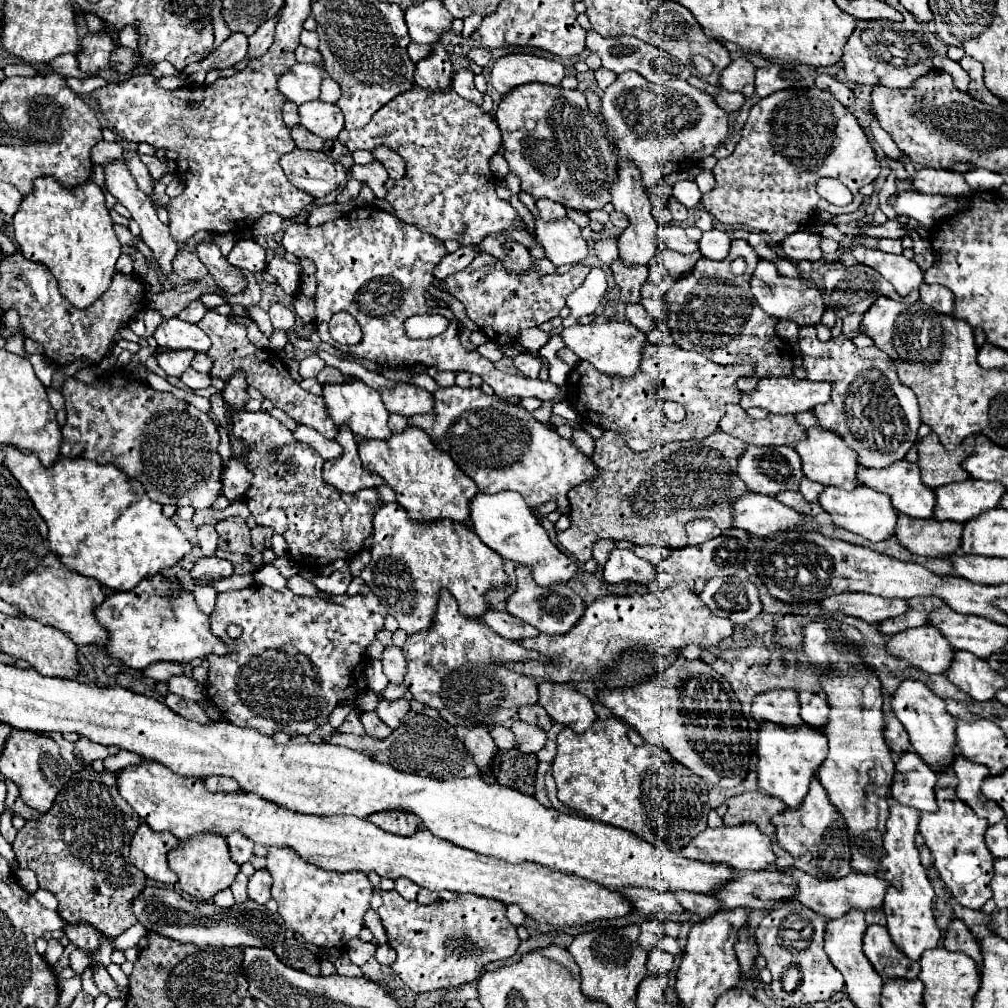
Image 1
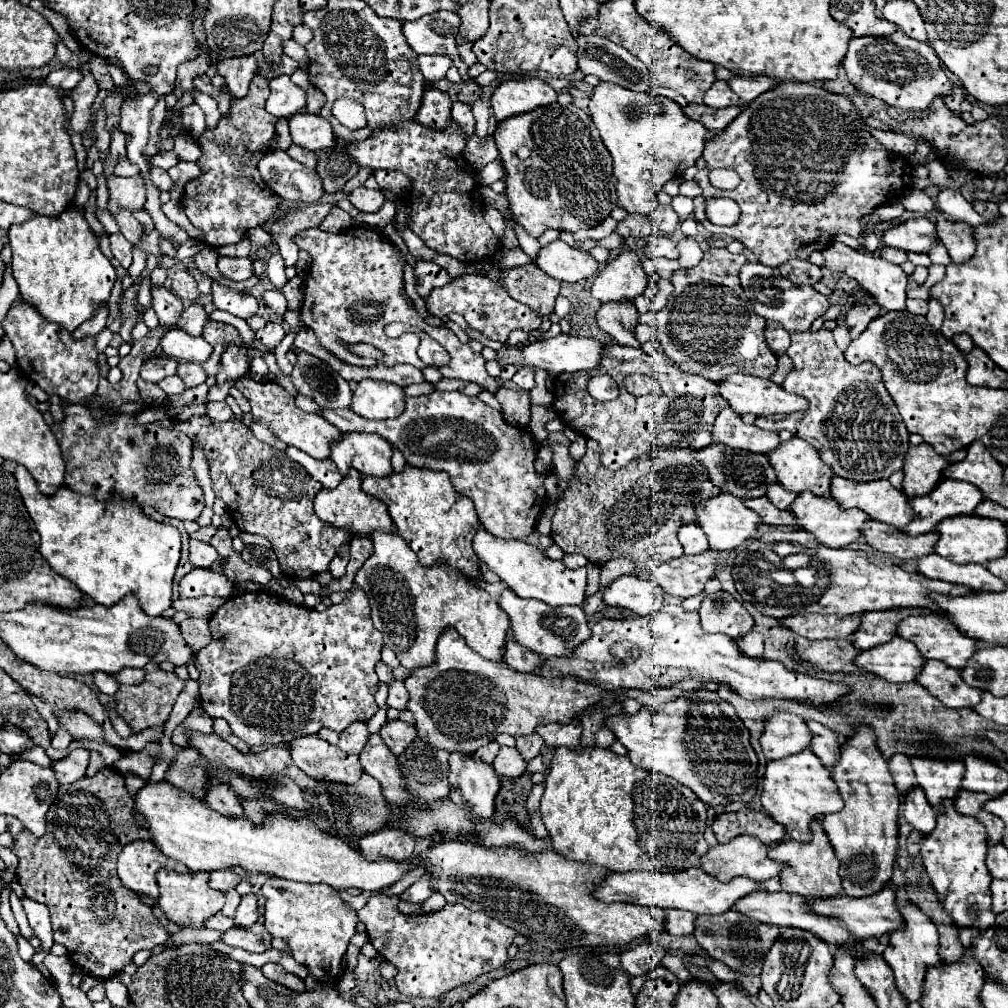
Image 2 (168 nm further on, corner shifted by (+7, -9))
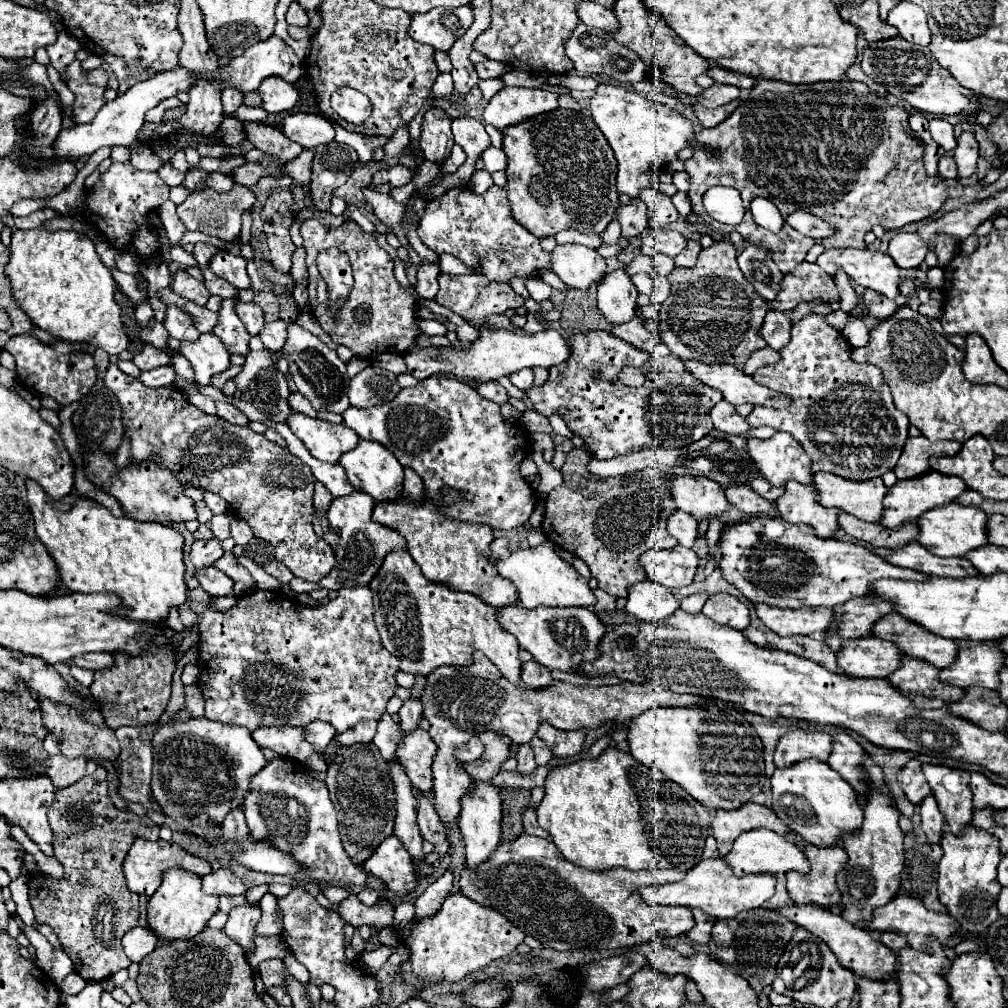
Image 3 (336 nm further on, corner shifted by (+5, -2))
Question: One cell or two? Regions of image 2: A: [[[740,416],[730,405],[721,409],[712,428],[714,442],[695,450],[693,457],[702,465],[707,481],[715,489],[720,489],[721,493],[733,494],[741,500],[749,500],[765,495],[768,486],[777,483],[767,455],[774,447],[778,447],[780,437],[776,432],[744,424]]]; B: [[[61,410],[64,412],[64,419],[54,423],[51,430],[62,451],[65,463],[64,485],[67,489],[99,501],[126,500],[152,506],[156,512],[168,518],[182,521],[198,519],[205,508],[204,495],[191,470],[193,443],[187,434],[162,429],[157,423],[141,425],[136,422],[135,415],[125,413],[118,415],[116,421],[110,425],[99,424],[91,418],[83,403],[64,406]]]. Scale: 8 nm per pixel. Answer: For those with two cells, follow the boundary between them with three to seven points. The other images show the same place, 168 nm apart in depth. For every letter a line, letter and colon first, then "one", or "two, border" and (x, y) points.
A: two, border (714, 442), (740, 448), (766, 455)
B: one

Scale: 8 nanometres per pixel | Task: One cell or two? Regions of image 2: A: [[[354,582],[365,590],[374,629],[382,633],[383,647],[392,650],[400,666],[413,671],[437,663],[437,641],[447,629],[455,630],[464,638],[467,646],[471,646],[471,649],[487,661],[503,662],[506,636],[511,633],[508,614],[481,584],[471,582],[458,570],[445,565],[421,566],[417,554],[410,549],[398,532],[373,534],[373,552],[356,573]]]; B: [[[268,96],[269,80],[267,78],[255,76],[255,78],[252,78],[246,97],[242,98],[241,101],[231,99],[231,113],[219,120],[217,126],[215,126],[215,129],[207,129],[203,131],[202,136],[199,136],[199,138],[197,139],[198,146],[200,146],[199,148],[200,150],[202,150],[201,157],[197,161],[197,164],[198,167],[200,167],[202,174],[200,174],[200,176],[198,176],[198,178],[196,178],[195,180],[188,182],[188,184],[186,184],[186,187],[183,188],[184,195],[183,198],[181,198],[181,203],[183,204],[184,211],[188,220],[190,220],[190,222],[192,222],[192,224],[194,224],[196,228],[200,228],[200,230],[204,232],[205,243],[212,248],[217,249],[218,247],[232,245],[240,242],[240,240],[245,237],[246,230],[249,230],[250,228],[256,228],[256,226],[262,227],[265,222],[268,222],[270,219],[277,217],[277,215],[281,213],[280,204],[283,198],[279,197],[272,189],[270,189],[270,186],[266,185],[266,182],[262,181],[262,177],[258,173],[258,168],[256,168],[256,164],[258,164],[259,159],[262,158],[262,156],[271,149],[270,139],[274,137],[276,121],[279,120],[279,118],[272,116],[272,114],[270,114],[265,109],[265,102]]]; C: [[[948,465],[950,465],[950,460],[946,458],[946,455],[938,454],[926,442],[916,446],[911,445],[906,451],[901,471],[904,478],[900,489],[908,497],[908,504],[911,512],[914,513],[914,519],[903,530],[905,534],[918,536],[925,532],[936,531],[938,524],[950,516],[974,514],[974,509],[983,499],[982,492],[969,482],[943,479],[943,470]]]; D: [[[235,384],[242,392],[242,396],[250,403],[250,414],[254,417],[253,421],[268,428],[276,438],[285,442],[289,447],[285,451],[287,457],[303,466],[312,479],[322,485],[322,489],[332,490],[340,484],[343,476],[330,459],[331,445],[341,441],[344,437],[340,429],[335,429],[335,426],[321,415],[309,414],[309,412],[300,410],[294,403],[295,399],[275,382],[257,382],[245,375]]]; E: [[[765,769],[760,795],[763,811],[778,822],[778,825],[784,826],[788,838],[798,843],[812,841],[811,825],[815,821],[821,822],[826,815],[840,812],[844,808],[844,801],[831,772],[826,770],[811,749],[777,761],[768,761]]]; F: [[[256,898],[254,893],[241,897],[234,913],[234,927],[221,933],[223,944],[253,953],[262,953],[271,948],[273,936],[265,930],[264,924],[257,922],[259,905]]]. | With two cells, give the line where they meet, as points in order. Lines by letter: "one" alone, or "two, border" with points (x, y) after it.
A: one
B: one
C: two, border (942, 479), (929, 492), (923, 495), (908, 497)
D: two, border (289, 447), (298, 447), (310, 456), (318, 459), (329, 459)
E: one
F: two, border (256, 922), (246, 929), (232, 927)

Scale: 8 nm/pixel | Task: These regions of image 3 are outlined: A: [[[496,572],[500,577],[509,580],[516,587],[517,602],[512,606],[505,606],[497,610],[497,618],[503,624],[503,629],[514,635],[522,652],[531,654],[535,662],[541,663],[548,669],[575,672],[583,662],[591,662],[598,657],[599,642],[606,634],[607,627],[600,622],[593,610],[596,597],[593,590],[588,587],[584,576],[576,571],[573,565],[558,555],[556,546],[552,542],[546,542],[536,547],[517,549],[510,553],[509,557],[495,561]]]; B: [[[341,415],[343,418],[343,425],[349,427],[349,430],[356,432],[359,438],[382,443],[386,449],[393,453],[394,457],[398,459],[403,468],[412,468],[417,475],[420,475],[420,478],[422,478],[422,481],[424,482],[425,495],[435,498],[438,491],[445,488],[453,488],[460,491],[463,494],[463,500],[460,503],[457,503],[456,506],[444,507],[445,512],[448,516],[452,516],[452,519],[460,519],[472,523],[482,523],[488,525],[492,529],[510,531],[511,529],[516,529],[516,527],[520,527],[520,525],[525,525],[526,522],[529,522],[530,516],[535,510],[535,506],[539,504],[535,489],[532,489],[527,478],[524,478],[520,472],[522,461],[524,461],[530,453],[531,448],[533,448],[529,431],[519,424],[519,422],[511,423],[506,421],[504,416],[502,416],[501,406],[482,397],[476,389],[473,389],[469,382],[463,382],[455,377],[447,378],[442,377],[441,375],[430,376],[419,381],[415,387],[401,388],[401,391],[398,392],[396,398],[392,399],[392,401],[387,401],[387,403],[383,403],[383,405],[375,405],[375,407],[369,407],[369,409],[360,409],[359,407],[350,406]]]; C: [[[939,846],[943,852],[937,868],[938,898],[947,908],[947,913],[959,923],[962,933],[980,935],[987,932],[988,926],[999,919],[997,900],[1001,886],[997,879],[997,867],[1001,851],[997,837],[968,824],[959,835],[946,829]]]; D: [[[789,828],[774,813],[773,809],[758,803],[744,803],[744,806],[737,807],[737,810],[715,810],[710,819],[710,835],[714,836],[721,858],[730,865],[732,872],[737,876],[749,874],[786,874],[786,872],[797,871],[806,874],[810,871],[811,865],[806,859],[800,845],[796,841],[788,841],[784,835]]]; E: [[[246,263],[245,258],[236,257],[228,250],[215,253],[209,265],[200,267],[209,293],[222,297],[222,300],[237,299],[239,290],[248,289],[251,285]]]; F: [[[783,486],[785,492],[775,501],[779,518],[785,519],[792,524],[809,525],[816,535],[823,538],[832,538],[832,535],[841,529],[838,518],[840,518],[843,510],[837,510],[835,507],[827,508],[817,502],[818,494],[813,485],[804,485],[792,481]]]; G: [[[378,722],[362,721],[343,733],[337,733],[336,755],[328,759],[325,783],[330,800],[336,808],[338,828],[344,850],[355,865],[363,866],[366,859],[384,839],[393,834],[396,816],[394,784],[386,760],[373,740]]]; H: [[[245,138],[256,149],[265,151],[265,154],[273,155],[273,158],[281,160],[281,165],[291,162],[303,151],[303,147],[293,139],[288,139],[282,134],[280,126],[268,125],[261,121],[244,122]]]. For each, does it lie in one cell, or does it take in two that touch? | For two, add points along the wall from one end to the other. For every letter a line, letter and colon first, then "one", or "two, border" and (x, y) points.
A: two, border (517, 602), (529, 609), (539, 605), (575, 605), (592, 608)
B: one
C: one
D: two, border (783, 836), (774, 830), (756, 827), (741, 833), (722, 857)
E: two, border (209, 265), (216, 274), (228, 280), (238, 290)
F: one
G: two, border (372, 742), (354, 744), (336, 745)
H: one

